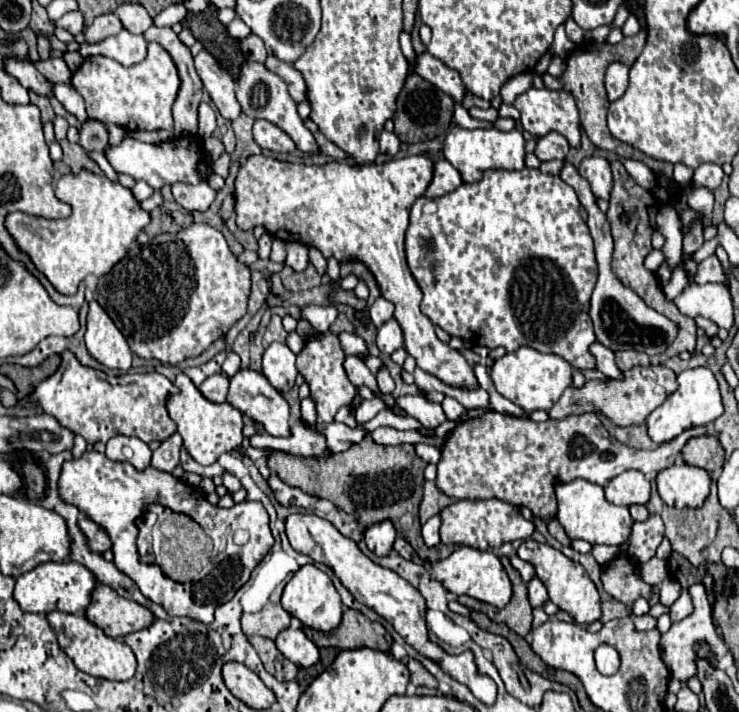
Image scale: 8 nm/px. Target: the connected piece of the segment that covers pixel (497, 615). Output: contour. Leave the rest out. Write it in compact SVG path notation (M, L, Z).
M498 555L504 569L508 571L508 577L512 581L514 587L514 595L510 599L510 603L504 609L496 609L488 603L478 603L476 599L462 595L458 597L458 601L474 611L482 611L486 613L490 619L494 619L496 623L506 623L512 631L516 631L520 637L526 637L528 631L532 629L532 607L528 601L528 593L526 593L526 583L522 581L522 577L518 577L518 571L510 565L510 559L504 555Z

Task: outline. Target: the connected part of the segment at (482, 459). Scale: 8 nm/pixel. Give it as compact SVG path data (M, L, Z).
M488 411L480 417L474 417L474 419L468 419L464 423L456 425L448 433L448 437L440 449L442 457L436 465L438 467L436 487L440 489L440 493L444 493L452 499L492 499L492 497L496 497L500 501L506 501L506 503L512 503L518 507L528 507L534 513L534 517L548 523L548 521L556 519L554 487L558 483L570 483L580 477L580 479L586 479L600 487L606 487L610 479L614 479L616 475L620 475L626 469L638 469L650 477L650 475L658 473L660 469L674 465L674 459L678 457L678 453L682 451L686 441L690 437L698 437L704 433L706 433L704 427L696 427L696 429L684 431L670 443L662 443L654 451L638 451L638 449L632 449L632 447L620 443L610 433L606 433L606 427L600 423L596 413L578 413L578 415L564 417L564 419L548 419L548 421L538 423L532 419L518 419L512 415Z

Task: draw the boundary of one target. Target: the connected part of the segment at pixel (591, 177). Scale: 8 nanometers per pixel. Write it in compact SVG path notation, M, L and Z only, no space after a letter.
M588 157L580 163L578 173L588 179L592 193L600 199L608 199L612 191L612 173L610 163L604 157Z

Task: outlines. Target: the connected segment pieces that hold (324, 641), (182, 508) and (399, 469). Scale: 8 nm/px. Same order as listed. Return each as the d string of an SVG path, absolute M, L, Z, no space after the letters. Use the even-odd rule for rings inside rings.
M346 609L342 623L332 633L310 631L312 641L318 647L338 647L338 649L360 649L362 645L388 653L392 639L388 631L370 619L366 619L356 609Z
M86 451L80 459L72 459L64 463L58 487L60 487L60 497L64 501L76 505L80 511L84 511L90 519L94 519L98 525L102 525L108 531L112 539L116 567L122 573L126 573L148 599L162 605L170 615L212 623L214 609L234 597L234 593L250 579L252 569L262 561L262 557L274 545L274 537L268 527L270 519L260 501L242 501L230 509L222 509L218 505L212 505L200 493L200 489L194 487L190 489L190 485L186 485L184 481L176 479L170 473L158 471L154 467L136 471L130 463L110 461L104 453ZM156 501L172 511L190 515L206 531L206 535L212 537L214 563L220 565L226 559L226 569L220 567L212 569L212 573L208 573L208 577L212 579L202 579L198 583L174 583L162 573L158 565L142 563L136 549L136 535L138 535L136 521L142 515L144 507Z
M370 435L362 439L362 443L352 445L350 449L336 453L332 457L294 457L282 451L272 451L268 457L270 471L278 473L278 477L302 489L308 495L328 499L338 509L354 515L362 527L376 525L378 521L392 521L398 535L404 537L420 559L424 561L440 561L438 547L426 547L420 535L420 521L418 521L418 537L416 537L416 519L418 519L418 505L422 501L422 485L424 485L424 469L426 463L416 457L414 445L396 445L384 447L376 445Z

